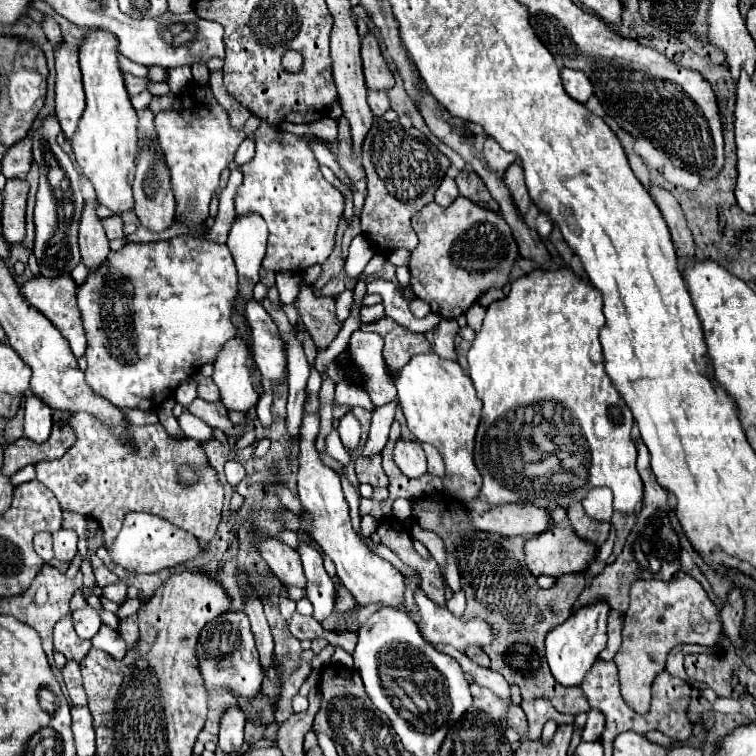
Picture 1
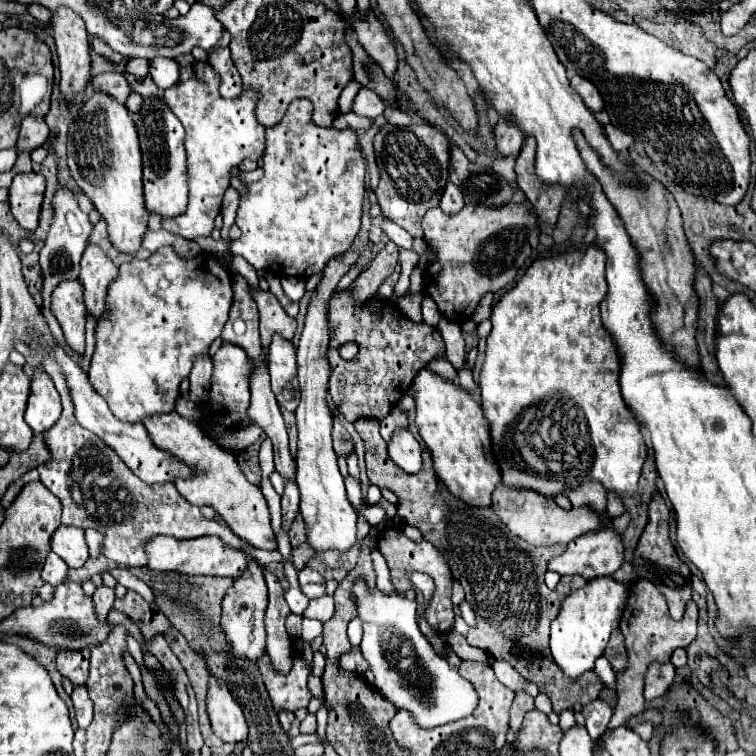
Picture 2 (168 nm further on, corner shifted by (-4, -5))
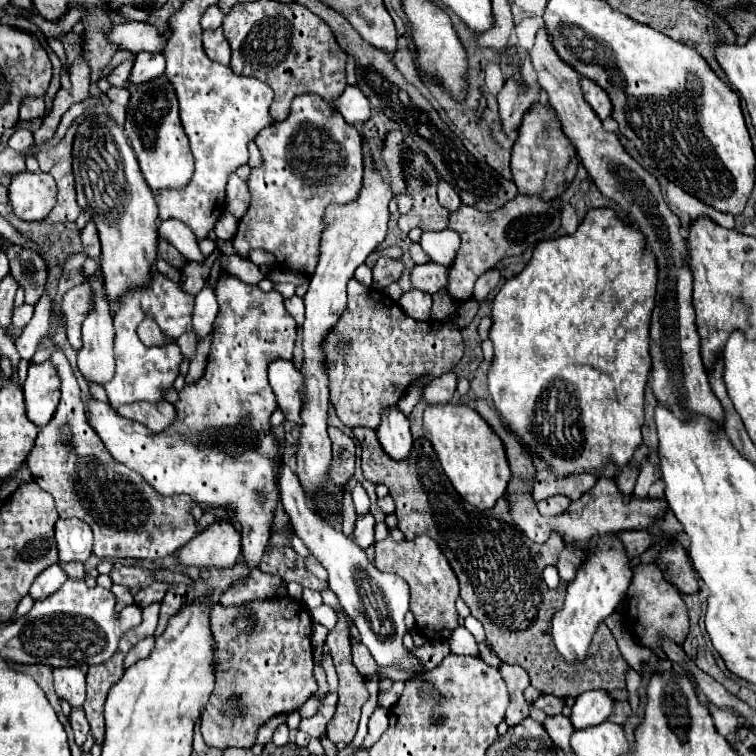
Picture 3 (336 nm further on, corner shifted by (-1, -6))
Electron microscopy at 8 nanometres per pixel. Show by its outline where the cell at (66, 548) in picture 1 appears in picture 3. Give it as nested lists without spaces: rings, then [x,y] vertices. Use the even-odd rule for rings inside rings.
[[[58,520],[56,544],[60,562],[86,562],[92,554],[92,532],[82,520]]]

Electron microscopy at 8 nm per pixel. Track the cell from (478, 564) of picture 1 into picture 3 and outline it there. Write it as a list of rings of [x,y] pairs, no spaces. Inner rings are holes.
[[[358,426],[352,432],[362,446],[364,478],[388,486],[390,496],[396,502],[398,528],[406,540],[416,536],[430,536],[436,540],[460,582],[460,598],[466,602],[472,616],[482,622],[486,642],[502,662],[522,666],[538,692],[558,698],[576,698],[586,690],[626,688],[626,672],[630,666],[622,658],[606,624],[598,628],[594,648],[590,648],[590,656],[584,660],[586,664],[566,664],[552,644],[550,620],[554,610],[562,606],[566,584],[560,582],[558,588],[550,590],[542,570],[548,564],[554,564],[558,552],[564,548],[560,536],[550,536],[546,544],[526,540],[510,520],[506,498],[500,498],[496,506],[488,510],[464,502],[442,472],[434,448],[426,438],[422,438],[422,462],[418,448],[412,450],[410,458],[396,462],[382,452],[376,430]]]

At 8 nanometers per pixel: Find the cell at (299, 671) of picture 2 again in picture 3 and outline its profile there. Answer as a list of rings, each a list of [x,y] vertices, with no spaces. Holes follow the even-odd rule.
[[[270,598],[248,606],[258,624],[250,634],[240,634],[232,626],[242,608],[224,608],[216,604],[210,612],[210,630],[214,636],[214,690],[206,702],[200,728],[204,742],[220,750],[240,746],[250,748],[256,730],[276,714],[298,710],[318,692],[310,644],[310,614],[304,602],[292,598]]]

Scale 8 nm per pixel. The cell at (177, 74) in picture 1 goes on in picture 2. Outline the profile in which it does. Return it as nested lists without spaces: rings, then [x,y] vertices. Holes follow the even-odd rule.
[[[157,57],[149,63],[149,75],[153,77],[155,85],[165,91],[179,81],[179,65],[173,59]]]

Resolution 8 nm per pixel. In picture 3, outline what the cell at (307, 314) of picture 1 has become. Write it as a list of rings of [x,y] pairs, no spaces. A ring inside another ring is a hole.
[[[356,278],[348,282],[348,306],[330,330],[326,338],[326,372],[330,378],[330,402],[336,408],[338,418],[344,426],[368,426],[378,428],[382,412],[398,402],[398,398],[408,390],[410,382],[422,374],[432,374],[434,378],[448,372],[464,354],[464,344],[460,330],[448,322],[418,322],[412,320],[398,308],[396,302],[388,298],[386,292],[376,288],[366,288]]]

